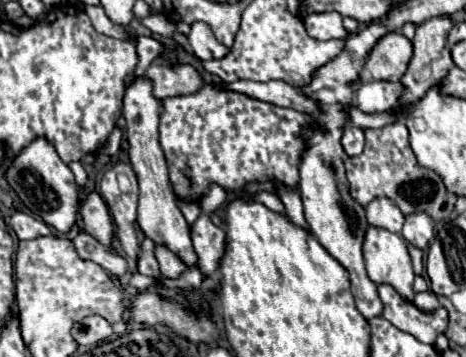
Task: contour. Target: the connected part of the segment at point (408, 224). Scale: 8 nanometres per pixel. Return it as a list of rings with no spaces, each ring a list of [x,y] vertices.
[[[405,215],[405,225],[403,225],[403,237],[413,243],[419,249],[425,249],[429,245],[429,239],[433,237],[433,225],[435,221],[429,219],[429,215]]]

